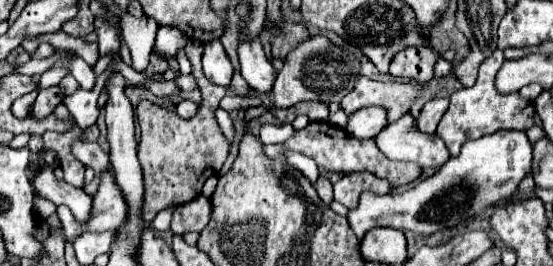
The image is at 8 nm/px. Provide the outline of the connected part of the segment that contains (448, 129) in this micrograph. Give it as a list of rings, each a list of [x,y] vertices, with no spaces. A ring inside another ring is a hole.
[[[495,49],[491,57],[487,57],[481,67],[479,67],[479,77],[475,81],[473,87],[463,87],[459,91],[455,91],[451,95],[451,105],[447,109],[447,113],[443,115],[439,127],[437,127],[437,135],[445,141],[451,157],[457,157],[461,145],[469,139],[479,139],[483,135],[495,133],[499,129],[519,129],[519,131],[527,131],[529,127],[533,127],[535,123],[535,109],[533,103],[527,99],[521,99],[517,93],[509,93],[509,95],[501,95],[497,93],[495,85],[493,85],[493,77],[499,69],[499,65],[505,61],[503,51]]]

